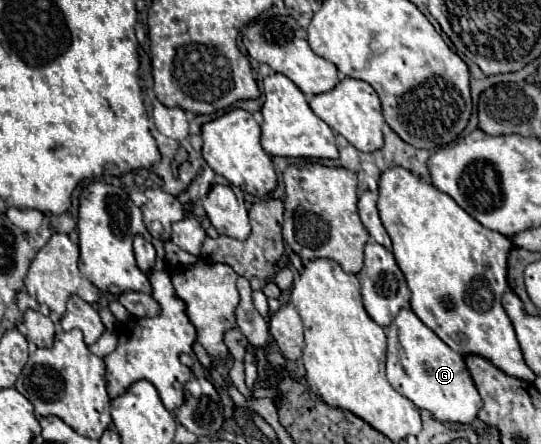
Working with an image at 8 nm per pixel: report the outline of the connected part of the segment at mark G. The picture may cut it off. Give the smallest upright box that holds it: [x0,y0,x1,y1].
[386,309,482,423]

